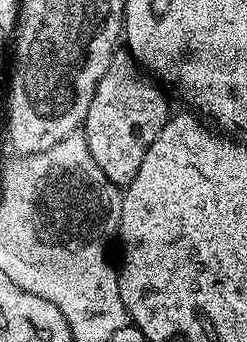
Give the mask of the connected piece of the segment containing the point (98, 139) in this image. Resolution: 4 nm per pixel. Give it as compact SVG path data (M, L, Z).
M128 51L113 53L107 74L103 74L99 86L95 86L95 98L91 98L83 125L91 154L111 182L119 186L129 185L135 174L139 174L139 166L143 166L143 158L151 142L155 142L155 138L159 138L159 130L167 126L171 109L164 90L152 75L142 71Z

